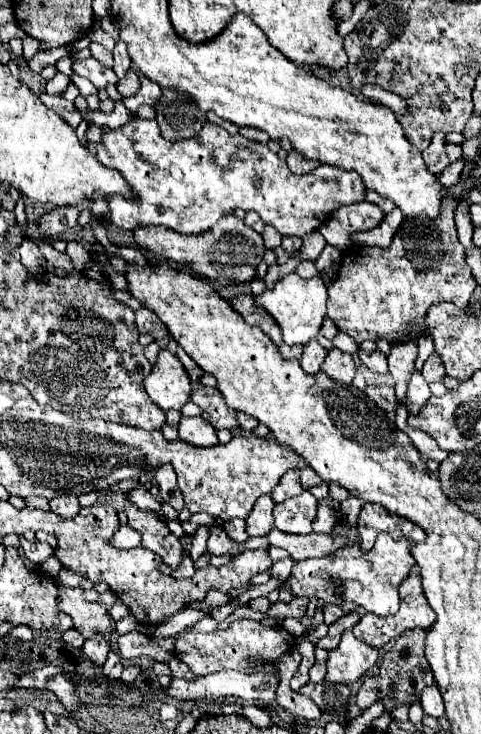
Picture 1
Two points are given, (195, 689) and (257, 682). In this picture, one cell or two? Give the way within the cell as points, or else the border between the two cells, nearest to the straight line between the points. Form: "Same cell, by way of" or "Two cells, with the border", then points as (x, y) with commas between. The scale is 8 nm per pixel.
Same cell, by way of (200, 685)

